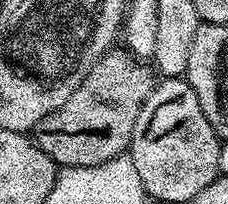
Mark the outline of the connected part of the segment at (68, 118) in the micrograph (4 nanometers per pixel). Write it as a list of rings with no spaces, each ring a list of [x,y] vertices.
[[[111,48],[94,64],[92,71],[88,71],[84,83],[80,83],[80,87],[76,87],[76,91],[68,95],[68,103],[56,107],[52,115],[40,119],[40,123],[32,130],[32,140],[59,167],[96,167],[100,163],[108,163],[129,150],[136,119],[155,84],[156,77],[149,64],[143,63],[125,48]]]

